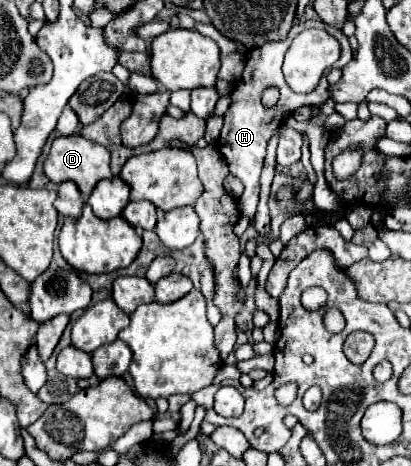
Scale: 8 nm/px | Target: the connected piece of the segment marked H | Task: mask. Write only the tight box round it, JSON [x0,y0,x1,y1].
[218,20,352,218]

